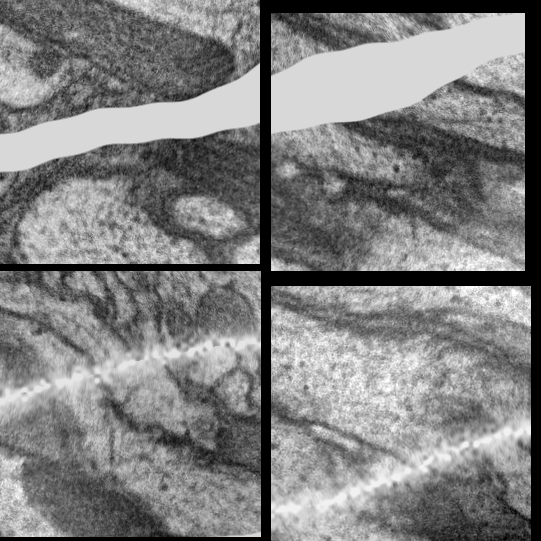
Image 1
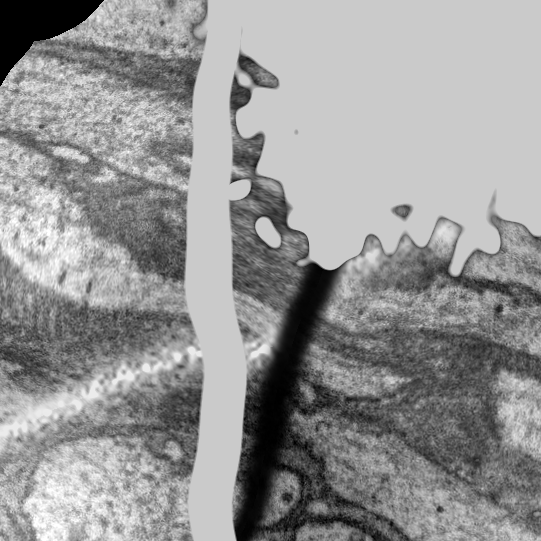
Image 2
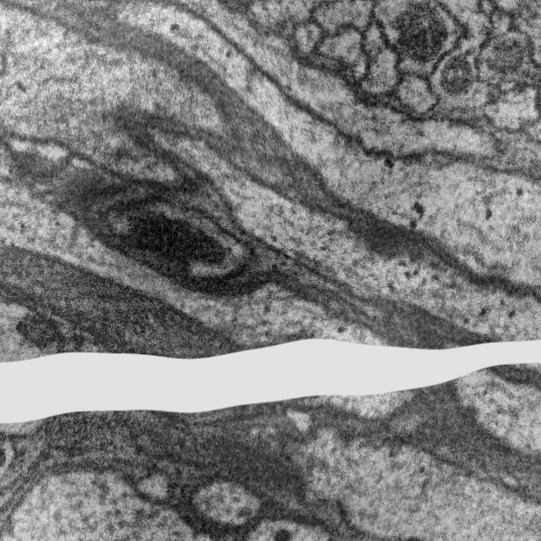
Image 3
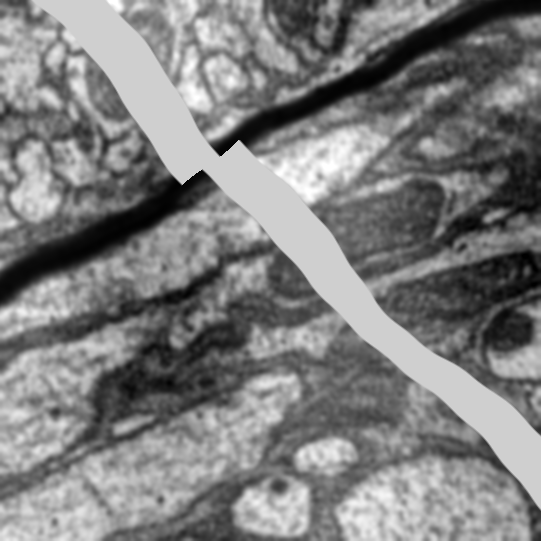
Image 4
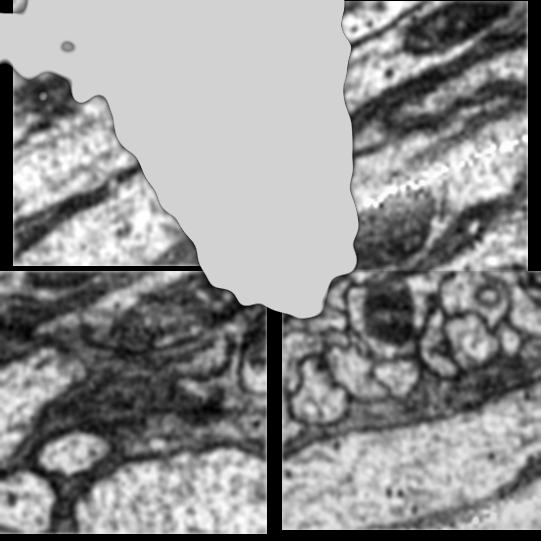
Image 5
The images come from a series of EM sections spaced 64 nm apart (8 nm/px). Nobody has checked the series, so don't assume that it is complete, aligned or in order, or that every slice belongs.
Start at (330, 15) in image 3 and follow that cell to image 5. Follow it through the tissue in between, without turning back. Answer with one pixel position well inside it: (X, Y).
(459, 293)

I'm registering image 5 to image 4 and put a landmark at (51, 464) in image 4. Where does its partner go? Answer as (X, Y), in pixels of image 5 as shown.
(116, 176)

